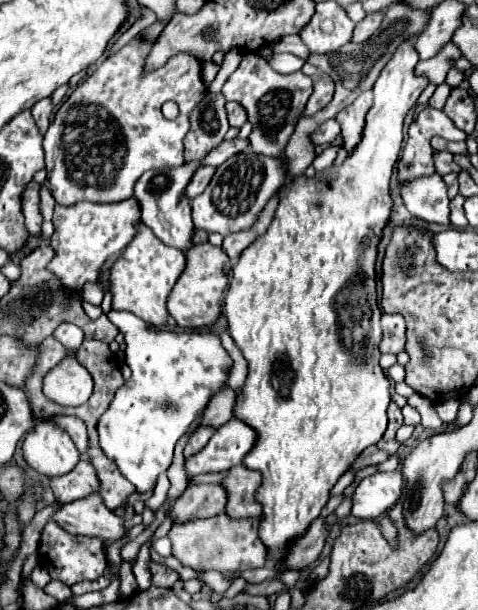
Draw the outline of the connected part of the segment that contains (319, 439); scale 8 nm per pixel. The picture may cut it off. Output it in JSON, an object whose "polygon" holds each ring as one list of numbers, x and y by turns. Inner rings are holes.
{"polygon":[[409,38,409,40,401,42,399,48,395,50,395,54,391,56,391,60,387,62,387,66,383,68,381,76,377,78,375,86,373,86,375,102,373,102,373,108,369,110,361,144,355,148,355,152,349,158,345,158,345,162,341,166,337,166,337,168,331,166,323,174,317,174,315,178,299,176,291,184,287,184,279,194,279,206,277,206,275,218,269,224,267,232,263,236,259,236,249,248,245,248,241,252,241,256,239,256,239,262,233,266,233,282,229,286,227,296,225,296,225,318,229,322,231,338,235,340,237,348,243,354,243,358,247,360,247,378,245,378,245,384,241,386,241,394,235,396,233,418,243,420,245,424,255,428,255,432,257,432,255,446,243,458,243,466,249,468,249,470,261,472,261,478,263,478,261,486,255,492,255,500,263,506,263,514,259,518,259,538,267,548,267,556,271,558,273,568,277,568,285,560,289,546,297,538,301,538,307,532,307,528,311,526,311,522,321,514,323,506,329,500,329,492,335,486,335,482,351,468,355,458,367,446,377,444,383,438,385,430,387,430,387,406,391,402,391,398,389,398,391,382,387,380,383,368,379,366,381,352,379,352,377,346,381,342,381,326,379,326,381,310,377,306,375,256,377,256,377,244,381,240,381,230,389,220,389,212,391,212,391,204,393,204,391,198,389,198,389,178,391,178,395,160,397,160,397,156,401,152,403,120,405,120,405,114,415,106,417,98,421,96,421,92,429,84,429,80,425,76,415,74,415,64,417,62,419,62,419,54,415,52,413,40]]}

